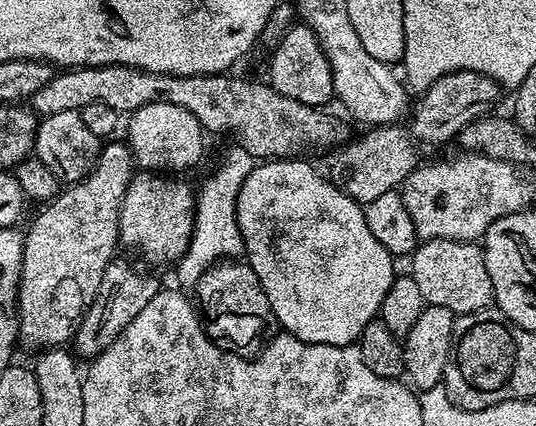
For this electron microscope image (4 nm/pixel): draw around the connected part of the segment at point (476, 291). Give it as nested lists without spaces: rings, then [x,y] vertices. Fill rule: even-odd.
[[[425,240],[410,257],[409,275],[415,279],[427,304],[445,306],[456,314],[474,314],[484,311],[492,303],[495,291],[485,270],[483,249],[470,240]],[[488,303],[488,304],[487,304]]]

